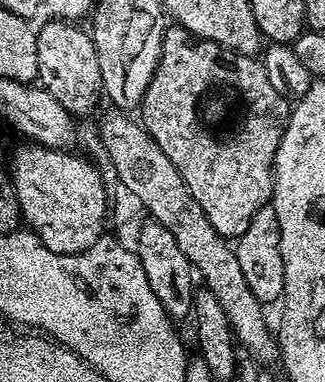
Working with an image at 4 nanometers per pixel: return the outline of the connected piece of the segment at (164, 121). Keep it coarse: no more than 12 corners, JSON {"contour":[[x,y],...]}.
{"contour":[[164,29],[140,103],[222,237],[271,201],[289,101],[256,56]]}

